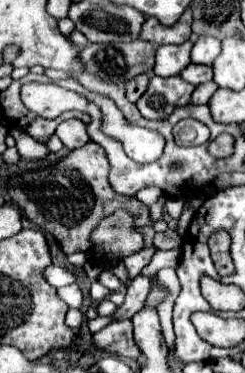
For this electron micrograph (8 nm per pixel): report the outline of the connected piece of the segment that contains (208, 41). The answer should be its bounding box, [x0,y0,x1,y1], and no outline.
[191,36,221,64]

